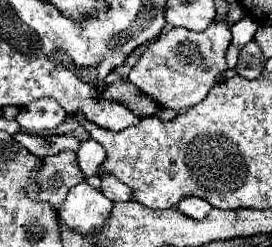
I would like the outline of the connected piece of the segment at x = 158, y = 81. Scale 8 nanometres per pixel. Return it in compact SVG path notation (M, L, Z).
M214 20L204 32L170 28L144 50L138 64L130 70L128 80L142 92L150 94L150 98L154 98L162 108L172 108L178 112L182 108L196 106L214 86L214 78L228 68L224 56L230 38L230 24L224 20Z

